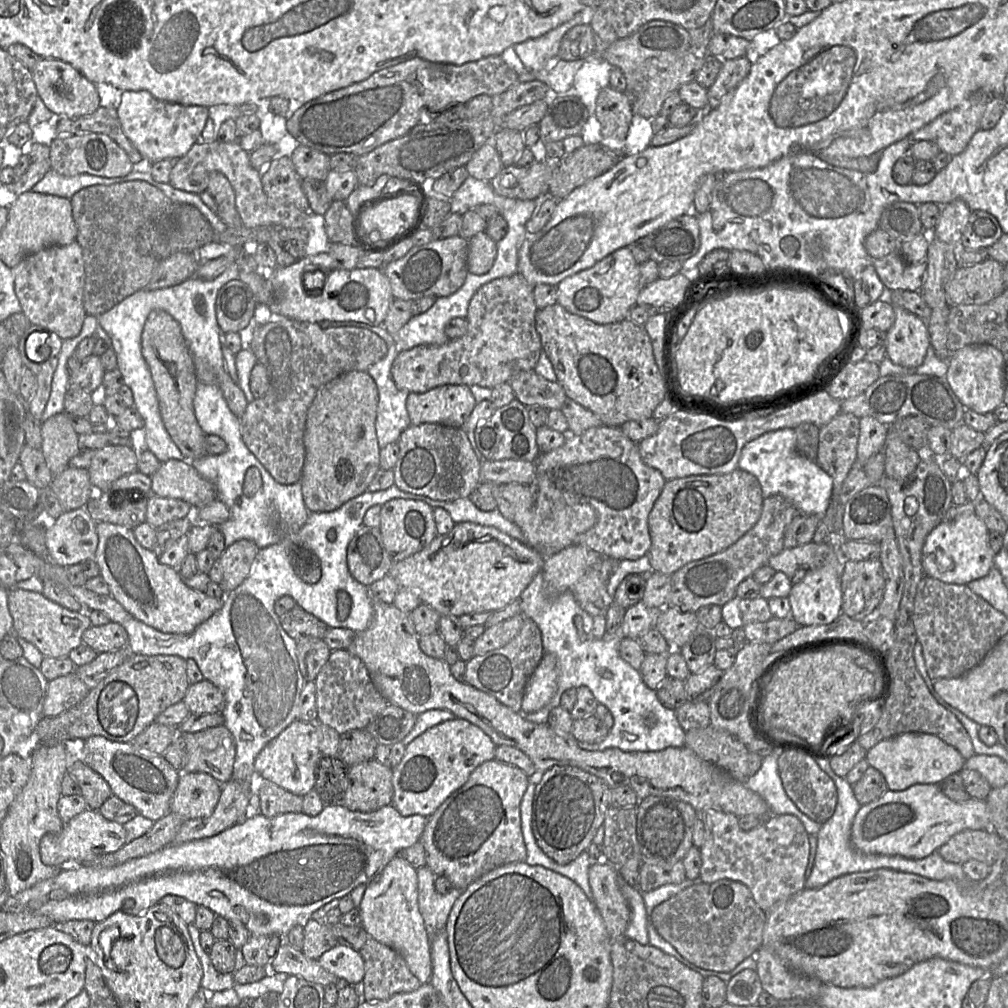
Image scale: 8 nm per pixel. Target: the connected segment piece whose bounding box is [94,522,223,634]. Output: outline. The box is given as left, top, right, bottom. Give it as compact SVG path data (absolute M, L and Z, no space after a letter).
M97 522L98 545L94 559L115 598L134 618L165 633L189 634L223 605L223 599L186 585L178 569L160 563L159 556L139 544L133 529Z

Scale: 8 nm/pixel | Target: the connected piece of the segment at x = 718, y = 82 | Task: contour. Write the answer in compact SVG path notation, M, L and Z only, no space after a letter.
M746 57L724 60L713 85L708 88L708 109L718 107L724 97L732 91L750 72L752 62Z

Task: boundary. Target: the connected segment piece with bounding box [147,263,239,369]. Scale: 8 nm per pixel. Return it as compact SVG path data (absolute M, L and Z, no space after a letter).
M236 263L228 266L226 270L213 280L192 277L185 282L156 290L148 298L148 311L163 310L170 314L180 325L182 335L193 357L206 360L215 369L224 369L224 359L221 350L223 333L216 319L216 297L219 289L227 282L239 277L239 268Z

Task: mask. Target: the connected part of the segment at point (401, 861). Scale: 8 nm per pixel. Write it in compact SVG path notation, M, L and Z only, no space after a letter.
M395 856L380 875L367 885L359 911L365 931L397 951L422 984L430 982L431 938L419 910L417 869L405 858Z

